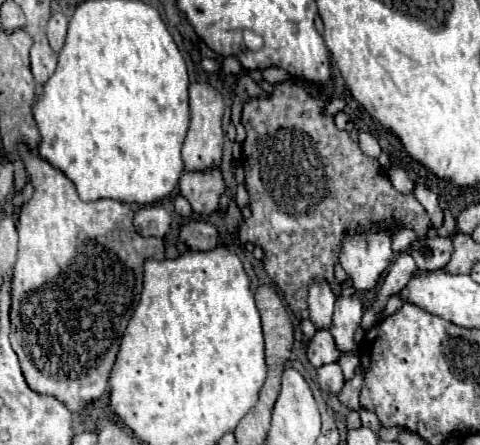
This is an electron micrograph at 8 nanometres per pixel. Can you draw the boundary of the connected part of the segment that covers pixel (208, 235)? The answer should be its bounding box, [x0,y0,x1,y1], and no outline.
[180,221,220,251]

